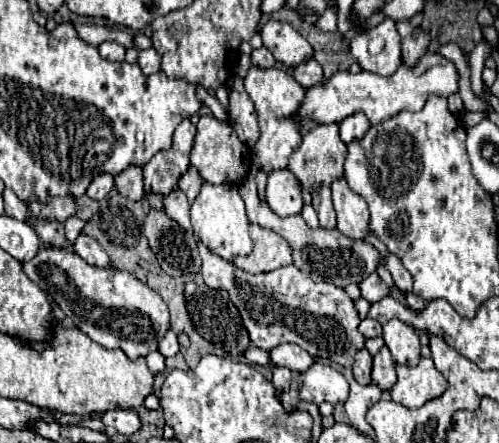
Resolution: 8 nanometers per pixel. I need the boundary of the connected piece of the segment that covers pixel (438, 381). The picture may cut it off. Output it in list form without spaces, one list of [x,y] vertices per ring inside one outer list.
[[[423,357],[415,367],[409,367],[409,365],[397,365],[397,383],[393,385],[393,389],[389,391],[391,393],[391,399],[405,405],[405,407],[421,407],[423,403],[435,399],[435,397],[441,397],[445,393],[445,389],[449,387],[447,379],[435,369],[433,365],[433,359],[431,357]]]

